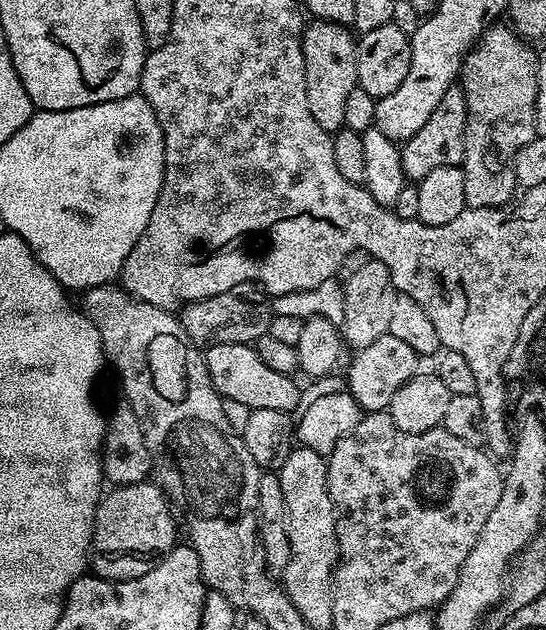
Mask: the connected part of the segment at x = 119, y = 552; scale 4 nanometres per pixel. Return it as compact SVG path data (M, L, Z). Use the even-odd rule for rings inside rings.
M145 480L129 486L109 489L96 509L96 527L92 529L90 570L95 577L125 582L150 572L157 562L177 545L173 507L155 481Z

